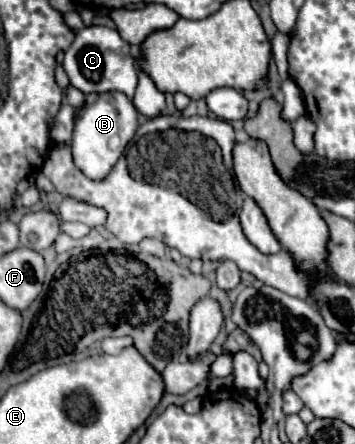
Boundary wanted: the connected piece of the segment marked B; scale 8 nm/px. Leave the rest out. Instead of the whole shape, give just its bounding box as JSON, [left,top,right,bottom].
[70,92,138,180]

